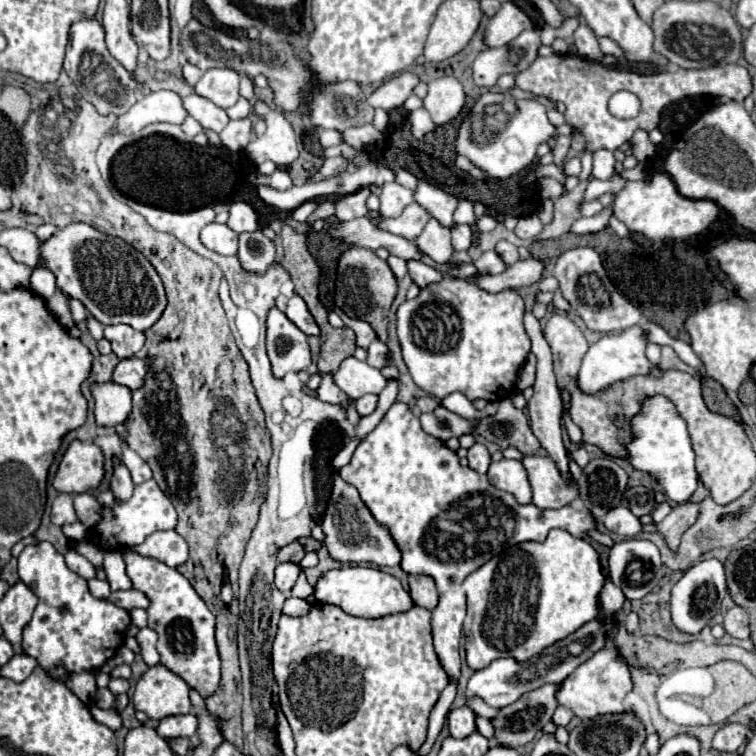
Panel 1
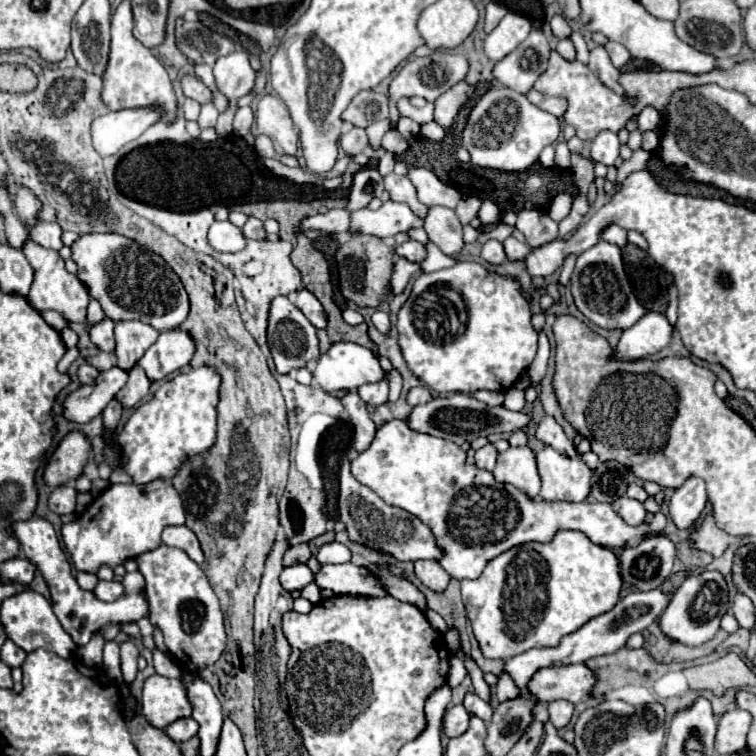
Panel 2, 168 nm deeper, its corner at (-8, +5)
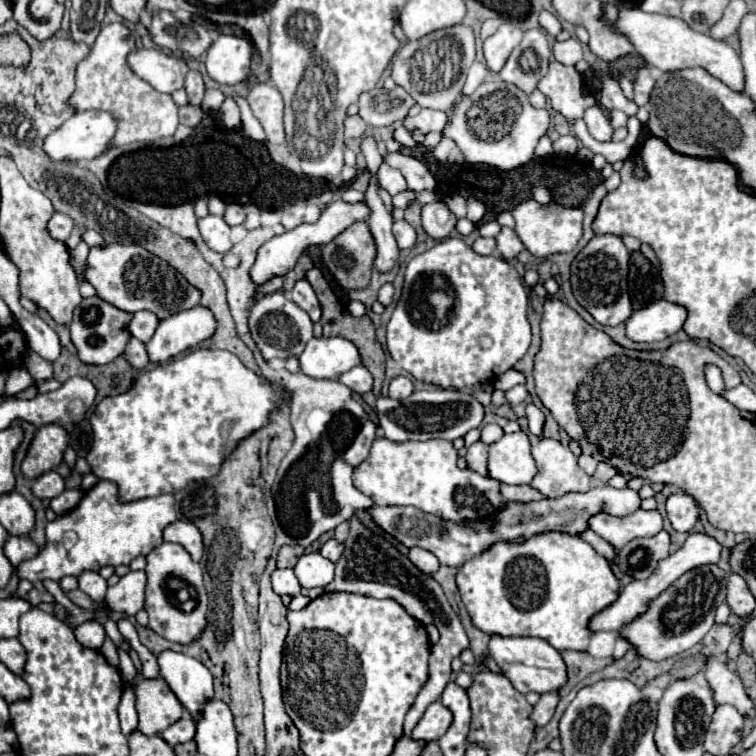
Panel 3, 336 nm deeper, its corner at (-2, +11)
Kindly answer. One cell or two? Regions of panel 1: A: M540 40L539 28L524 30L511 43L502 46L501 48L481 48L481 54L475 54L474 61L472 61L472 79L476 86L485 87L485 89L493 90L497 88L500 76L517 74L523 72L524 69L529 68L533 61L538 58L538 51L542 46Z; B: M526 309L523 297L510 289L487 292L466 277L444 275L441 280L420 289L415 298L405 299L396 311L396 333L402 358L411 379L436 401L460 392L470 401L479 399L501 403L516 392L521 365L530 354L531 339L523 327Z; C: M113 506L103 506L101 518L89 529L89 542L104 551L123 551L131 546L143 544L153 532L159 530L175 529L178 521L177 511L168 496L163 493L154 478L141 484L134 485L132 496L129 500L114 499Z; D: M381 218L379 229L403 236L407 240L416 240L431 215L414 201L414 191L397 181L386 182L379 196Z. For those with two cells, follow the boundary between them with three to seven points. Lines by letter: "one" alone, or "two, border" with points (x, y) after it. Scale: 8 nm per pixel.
A: one
B: one
C: one
D: two, border (414, 201), (407, 205), (396, 217), (382, 216)

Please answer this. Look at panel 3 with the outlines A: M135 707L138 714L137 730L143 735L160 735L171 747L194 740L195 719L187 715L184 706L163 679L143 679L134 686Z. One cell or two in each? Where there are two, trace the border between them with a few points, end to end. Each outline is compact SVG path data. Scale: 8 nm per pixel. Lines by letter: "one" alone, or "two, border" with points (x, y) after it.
A: two, border (186, 714), (169, 724), (159, 734)

